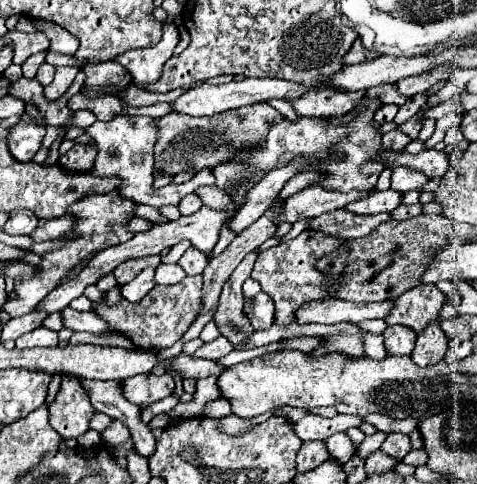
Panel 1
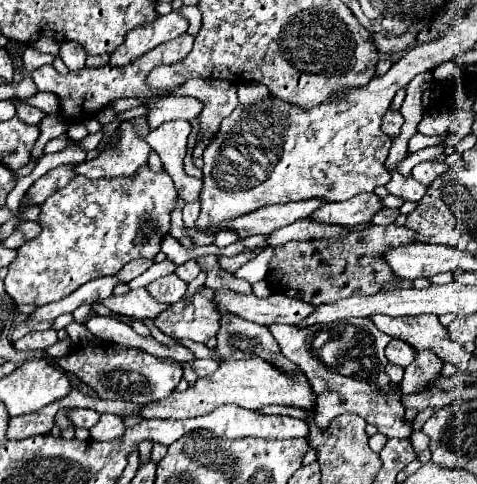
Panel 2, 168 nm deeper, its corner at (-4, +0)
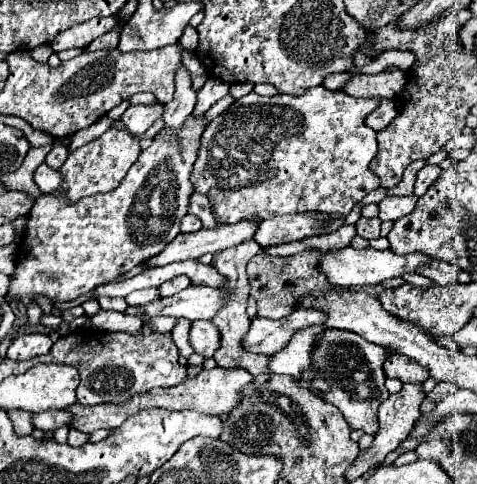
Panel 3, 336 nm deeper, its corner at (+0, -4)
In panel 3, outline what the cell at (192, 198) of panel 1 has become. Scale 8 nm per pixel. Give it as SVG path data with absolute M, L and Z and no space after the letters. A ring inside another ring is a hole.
M186 214L184 218L182 218L182 232L198 232L202 228L202 222L194 216L194 214Z

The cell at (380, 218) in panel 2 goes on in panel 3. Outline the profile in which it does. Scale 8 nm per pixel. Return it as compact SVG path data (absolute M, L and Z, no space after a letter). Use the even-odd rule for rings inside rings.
M360 218L356 222L356 232L362 236L362 238L378 238L380 236L380 224L382 220L380 218Z

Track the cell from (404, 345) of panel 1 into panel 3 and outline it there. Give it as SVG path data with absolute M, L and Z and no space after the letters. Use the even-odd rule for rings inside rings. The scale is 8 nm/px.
M392 352L384 362L384 372L388 378L398 378L402 382L424 382L430 374L416 360Z

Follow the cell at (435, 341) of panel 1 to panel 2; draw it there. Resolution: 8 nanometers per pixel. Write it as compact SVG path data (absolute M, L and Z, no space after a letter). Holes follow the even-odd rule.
M418 352L416 360L404 370L404 378L400 382L402 394L418 394L428 388L440 374L442 362L438 356L430 356L430 352Z

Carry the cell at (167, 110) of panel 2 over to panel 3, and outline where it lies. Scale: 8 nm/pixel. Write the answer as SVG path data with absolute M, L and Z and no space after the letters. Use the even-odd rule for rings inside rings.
M154 102L154 104L142 104L142 106L130 106L124 114L122 114L122 122L126 126L128 132L132 134L144 134L156 120L162 118L164 112L164 104L162 102Z

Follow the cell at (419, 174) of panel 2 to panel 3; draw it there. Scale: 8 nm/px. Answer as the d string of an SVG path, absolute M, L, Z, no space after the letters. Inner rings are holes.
M426 164L426 166L418 172L418 176L416 176L414 194L416 194L416 196L422 196L422 194L428 190L428 186L430 186L440 174L442 174L442 168L440 168L440 166L430 166L430 164Z

